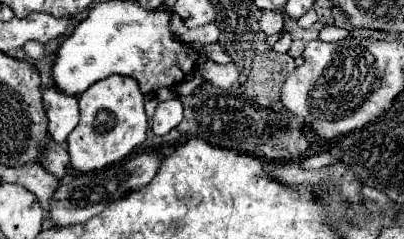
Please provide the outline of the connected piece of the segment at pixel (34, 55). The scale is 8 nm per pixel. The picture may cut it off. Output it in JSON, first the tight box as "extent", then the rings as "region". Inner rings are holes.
{"extent":[23,43,47,61],"region":[[[25,43],[25,45],[23,45],[23,51],[25,51],[33,61],[47,57],[45,45],[41,45],[41,43]]]}

